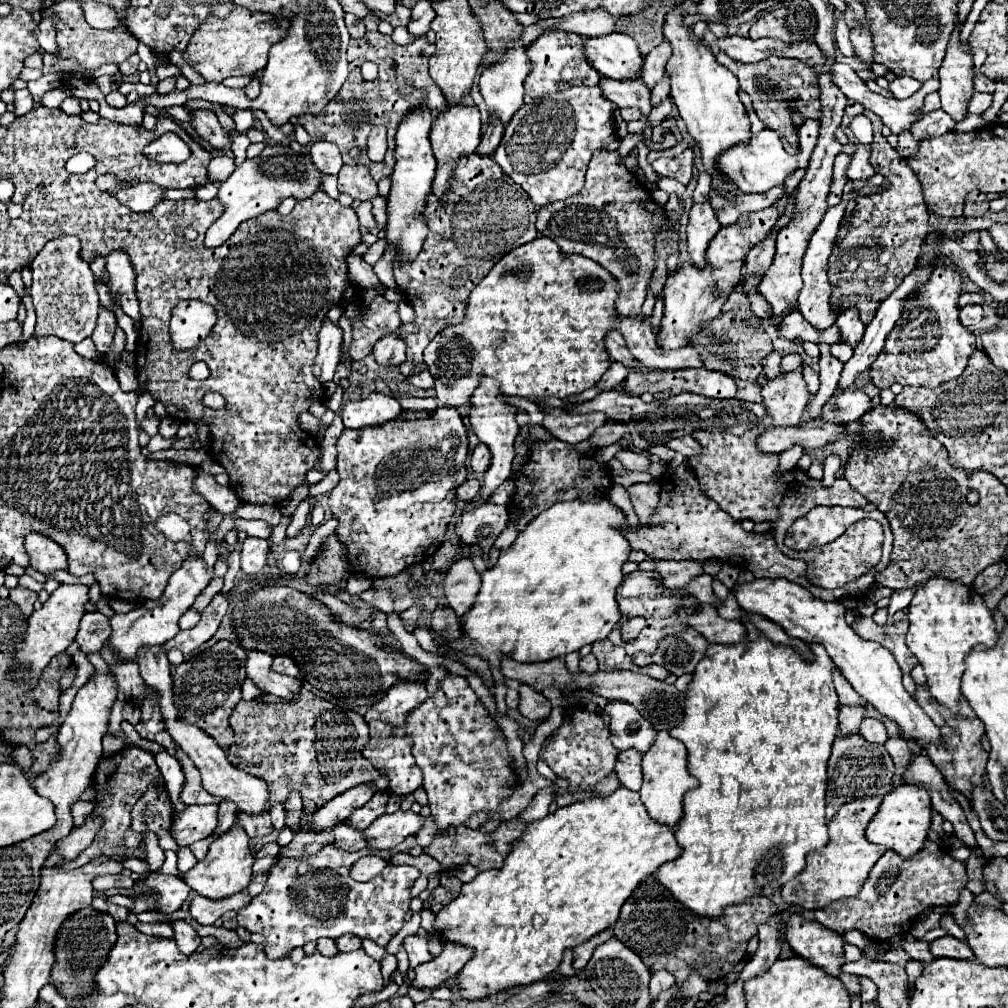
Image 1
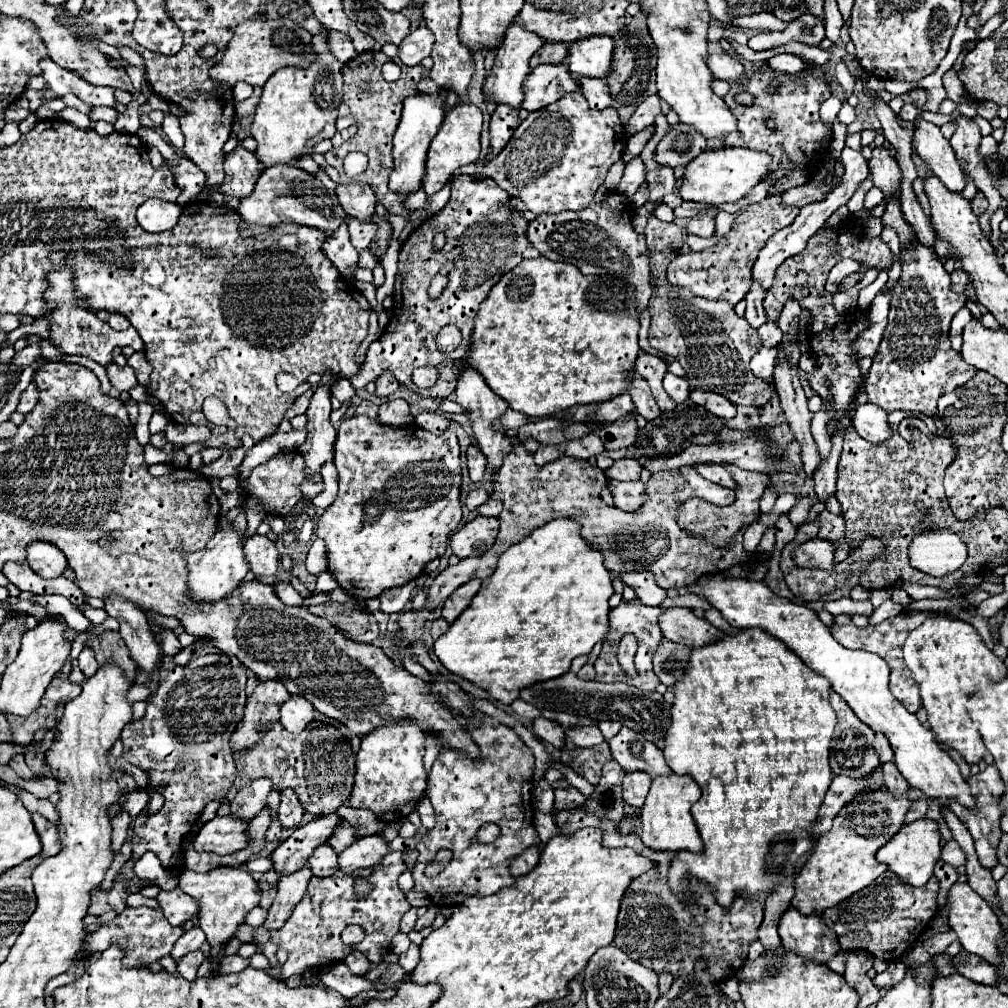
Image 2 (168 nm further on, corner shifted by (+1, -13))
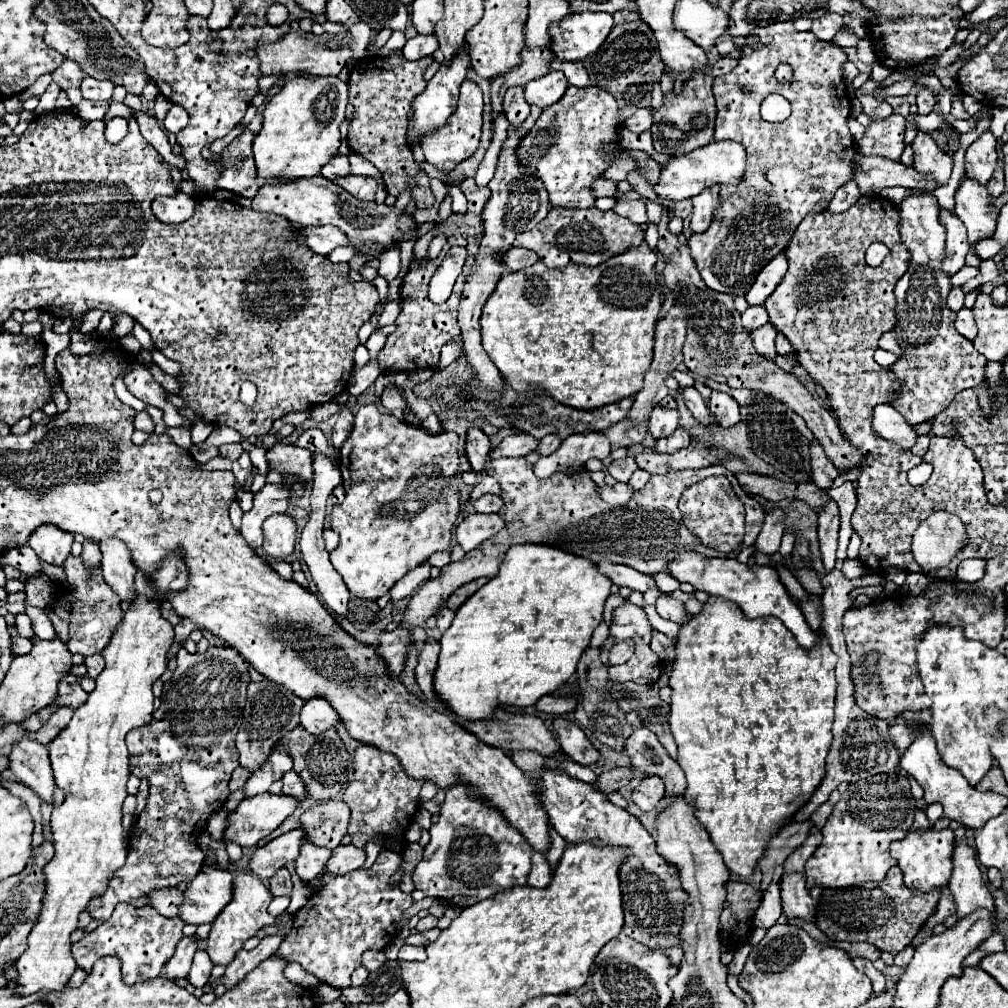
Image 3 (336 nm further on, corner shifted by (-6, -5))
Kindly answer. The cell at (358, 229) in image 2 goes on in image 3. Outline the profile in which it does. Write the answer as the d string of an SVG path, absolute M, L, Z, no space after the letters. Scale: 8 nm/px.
M339 247L339 249L333 249L327 259L329 259L331 263L347 263L347 261L351 261L351 257L355 257L355 255L357 255L355 249L351 249L351 247Z

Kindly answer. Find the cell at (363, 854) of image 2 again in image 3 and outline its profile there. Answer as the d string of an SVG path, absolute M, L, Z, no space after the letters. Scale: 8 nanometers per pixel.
M339 845L331 851L329 861L325 863L323 873L327 875L345 875L349 871L361 869L365 863L365 851L353 845Z

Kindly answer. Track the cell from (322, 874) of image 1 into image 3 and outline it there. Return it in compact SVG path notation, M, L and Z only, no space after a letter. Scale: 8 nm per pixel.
M383 849L371 869L351 871L343 877L321 875L325 887L315 891L309 903L295 913L293 927L277 955L287 961L297 961L321 983L335 989L349 987L351 973L361 965L361 955L369 949L385 949L397 935L403 911L413 905L411 895L389 883L399 865L401 855Z

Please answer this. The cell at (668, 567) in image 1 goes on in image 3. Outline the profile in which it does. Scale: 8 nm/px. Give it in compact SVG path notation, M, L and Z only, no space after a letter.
M599 561L597 563L599 571L611 579L611 583L619 585L619 587L629 587L633 591L647 591L647 589L655 589L655 581L651 575L643 575L627 565L617 565L611 561Z

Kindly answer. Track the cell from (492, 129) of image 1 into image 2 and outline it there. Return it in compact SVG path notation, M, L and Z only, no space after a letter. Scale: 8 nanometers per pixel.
M498 105L492 113L490 121L490 149L492 155L500 153L504 145L510 141L514 129L518 127L518 111L508 109L506 105Z

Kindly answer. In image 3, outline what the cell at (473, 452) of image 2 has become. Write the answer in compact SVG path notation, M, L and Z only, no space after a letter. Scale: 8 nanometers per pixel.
M469 427L467 429L467 439L465 439L465 455L467 455L469 465L475 473L479 473L483 469L483 465L487 463L489 451L491 451L489 437L481 429Z

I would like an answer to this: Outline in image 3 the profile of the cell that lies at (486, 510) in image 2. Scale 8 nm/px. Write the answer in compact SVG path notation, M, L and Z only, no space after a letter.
M483 495L483 497L479 497L479 499L471 501L471 503L473 503L475 511L479 511L479 513L497 513L501 509L501 505L503 505L501 501L503 499L497 497L497 495Z

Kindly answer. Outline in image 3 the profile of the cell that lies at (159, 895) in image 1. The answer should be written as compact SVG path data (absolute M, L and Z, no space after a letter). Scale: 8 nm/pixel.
M203 867L203 871L189 883L181 919L185 923L213 923L213 919L233 899L233 877L229 871Z

